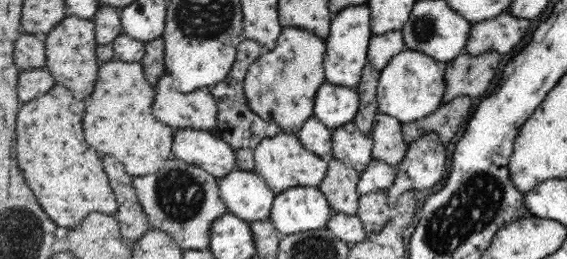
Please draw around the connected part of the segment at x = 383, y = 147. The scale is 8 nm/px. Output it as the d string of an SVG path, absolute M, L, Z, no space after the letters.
M380 113L375 115L370 136L374 141L374 160L384 161L394 167L402 163L409 146L404 140L402 128L403 123L396 117Z

